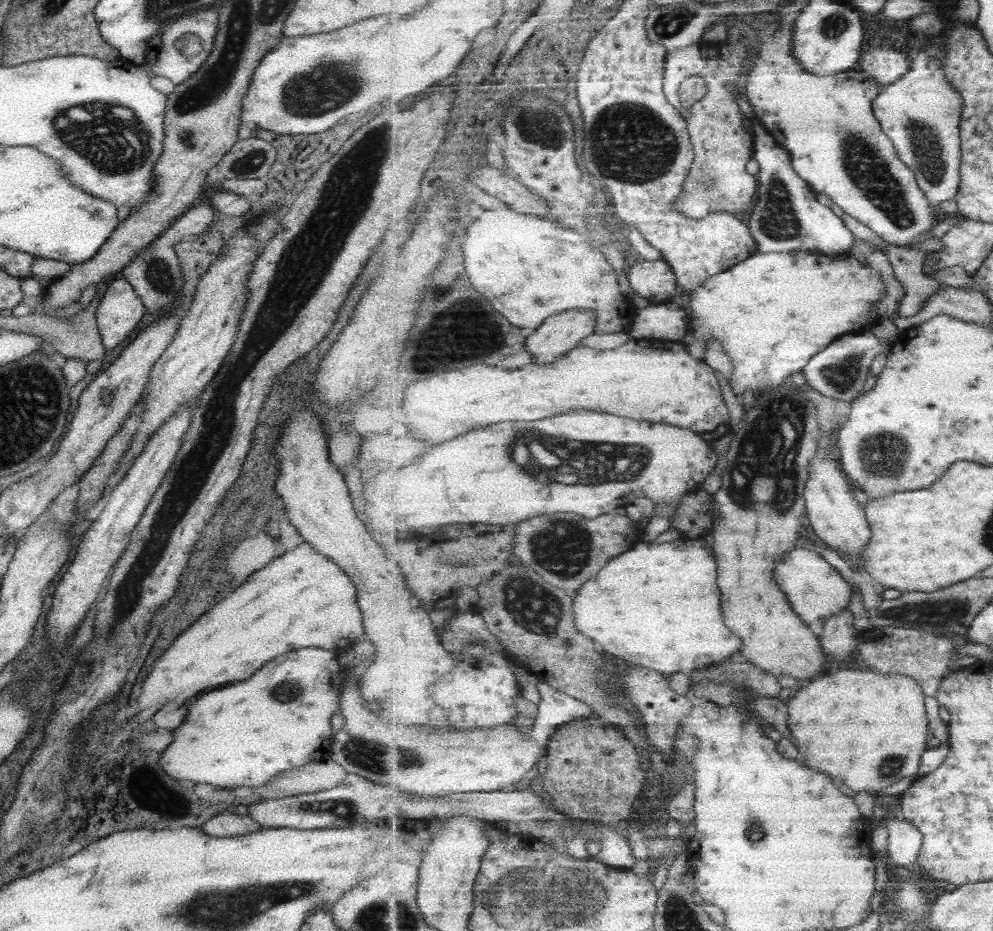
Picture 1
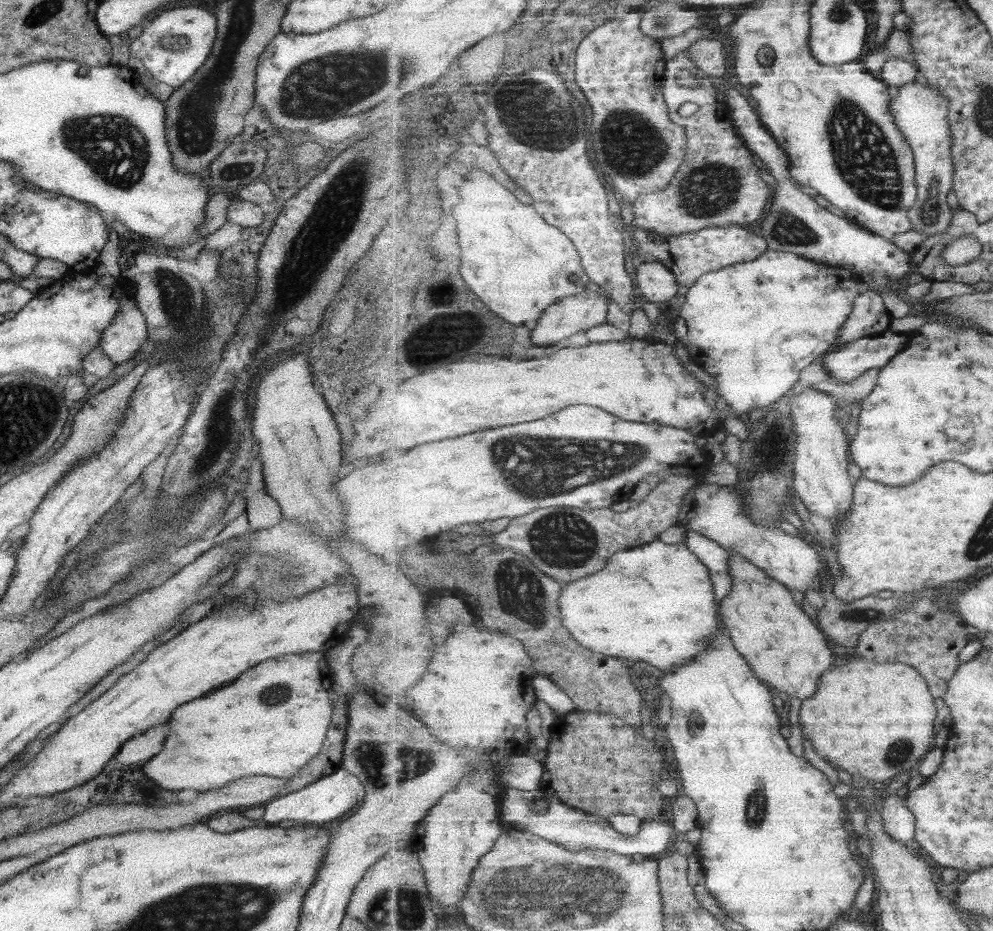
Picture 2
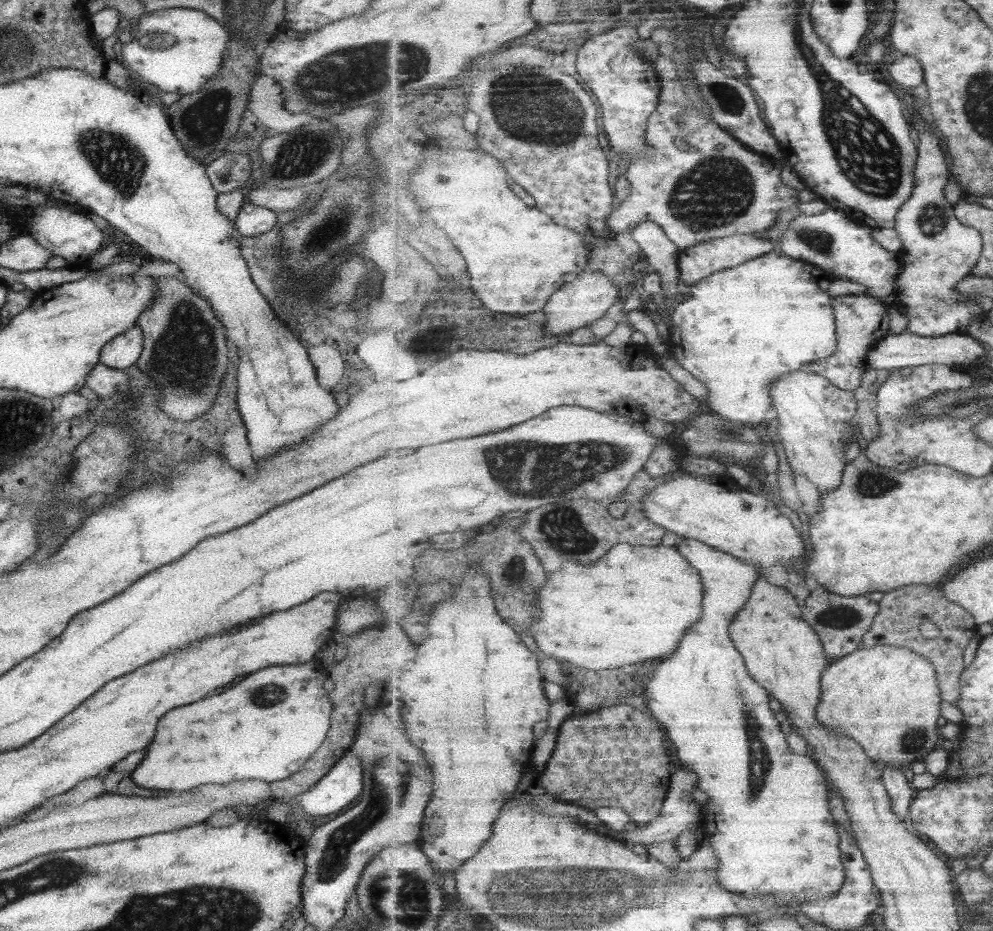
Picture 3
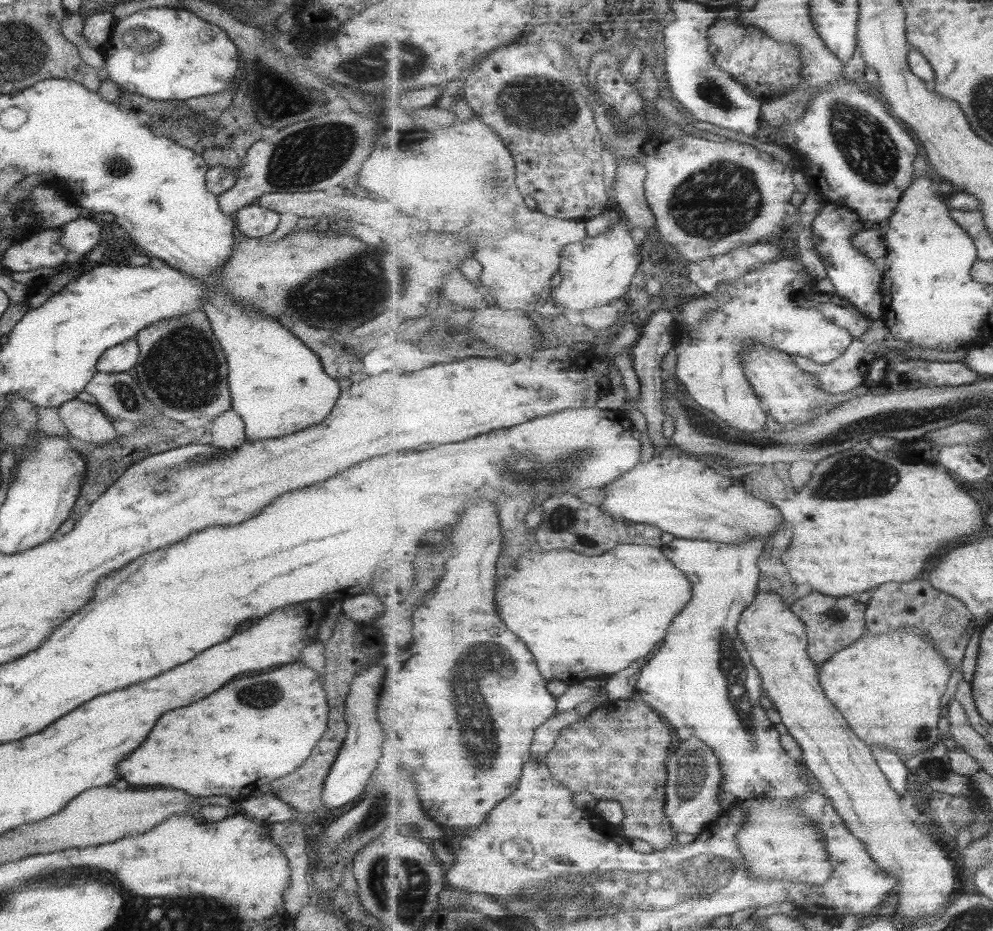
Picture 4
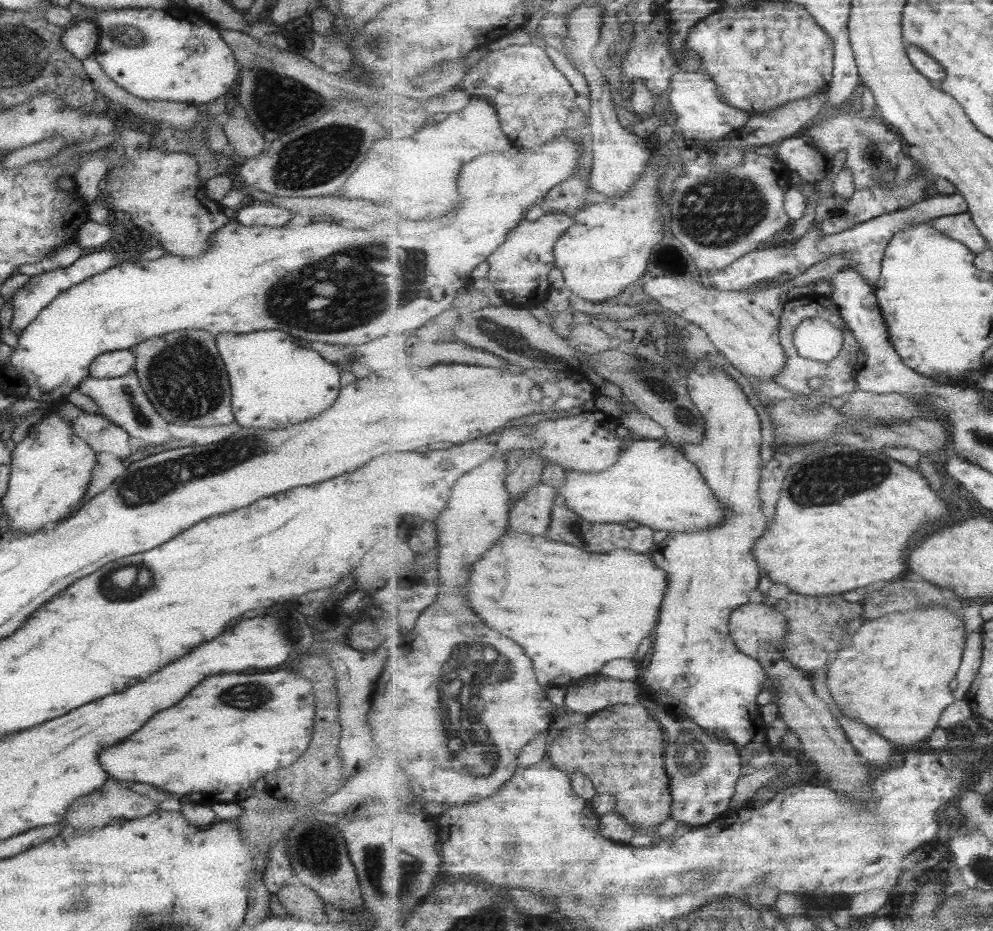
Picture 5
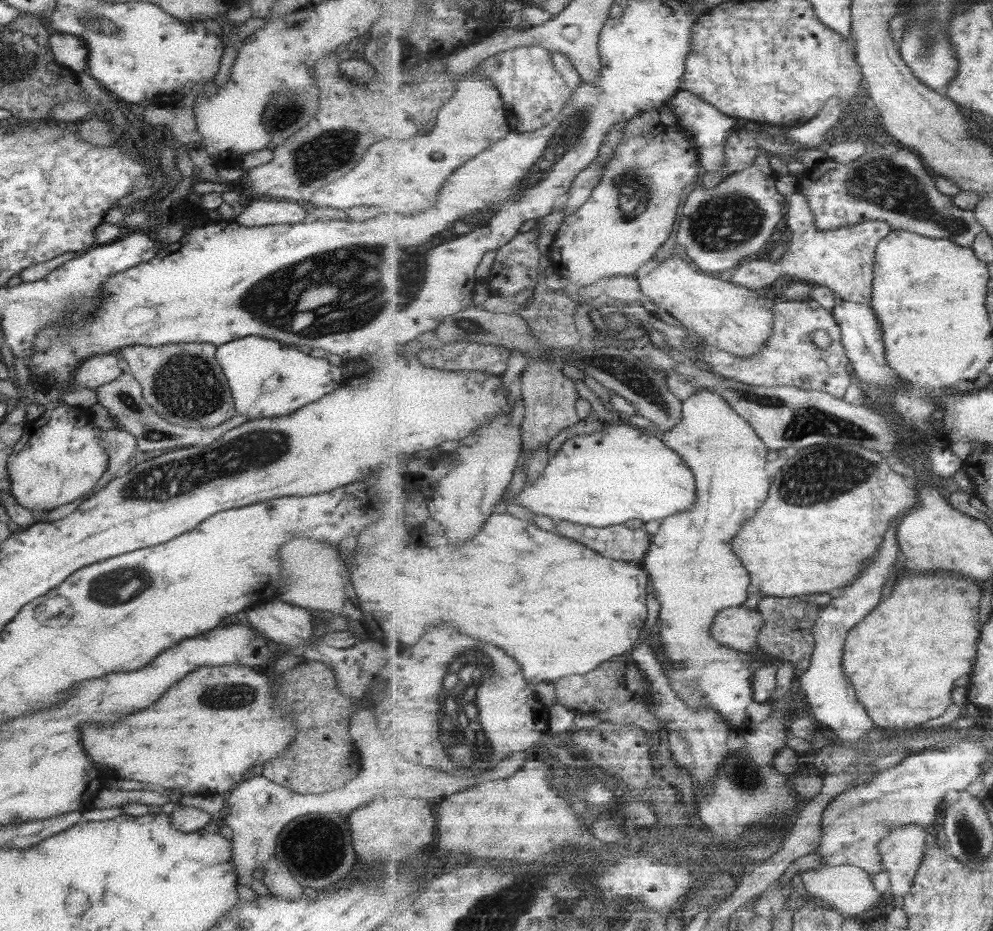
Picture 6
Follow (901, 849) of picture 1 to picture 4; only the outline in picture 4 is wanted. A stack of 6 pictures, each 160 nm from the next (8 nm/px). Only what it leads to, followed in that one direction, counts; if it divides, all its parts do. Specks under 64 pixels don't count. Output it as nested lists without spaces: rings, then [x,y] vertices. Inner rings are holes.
[[[869,744],[874,757],[879,760],[878,765],[890,780],[891,788],[895,789],[902,797],[909,787],[909,774],[911,770],[905,766],[905,761],[897,753],[876,744]]]

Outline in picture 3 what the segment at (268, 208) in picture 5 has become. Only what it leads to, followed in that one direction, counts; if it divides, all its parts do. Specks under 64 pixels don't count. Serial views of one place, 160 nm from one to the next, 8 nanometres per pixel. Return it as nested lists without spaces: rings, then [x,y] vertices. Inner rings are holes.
[[[248,203],[241,206],[232,224],[243,237],[252,237],[267,232],[275,221],[276,215],[272,210]]]

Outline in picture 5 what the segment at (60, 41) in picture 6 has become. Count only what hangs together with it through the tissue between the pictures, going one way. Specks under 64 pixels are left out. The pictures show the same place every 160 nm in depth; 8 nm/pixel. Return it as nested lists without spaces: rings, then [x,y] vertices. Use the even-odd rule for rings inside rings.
[[[78,21],[73,27],[65,30],[61,35],[61,46],[75,56],[77,60],[83,62],[90,57],[99,40],[99,33],[93,21]]]

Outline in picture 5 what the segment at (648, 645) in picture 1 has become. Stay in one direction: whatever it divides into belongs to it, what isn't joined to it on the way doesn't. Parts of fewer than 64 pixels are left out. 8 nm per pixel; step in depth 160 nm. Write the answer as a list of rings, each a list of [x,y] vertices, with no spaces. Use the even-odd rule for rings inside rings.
[[[511,530],[478,562],[475,576],[471,576],[471,608],[491,628],[519,640],[527,648],[527,656],[535,660],[535,676],[544,690],[569,686],[574,679],[600,674],[601,668],[615,658],[635,661],[641,640],[653,639],[661,604],[670,586],[667,571],[659,568],[652,553],[638,553],[623,547],[595,554],[572,544],[553,542],[545,535]]]

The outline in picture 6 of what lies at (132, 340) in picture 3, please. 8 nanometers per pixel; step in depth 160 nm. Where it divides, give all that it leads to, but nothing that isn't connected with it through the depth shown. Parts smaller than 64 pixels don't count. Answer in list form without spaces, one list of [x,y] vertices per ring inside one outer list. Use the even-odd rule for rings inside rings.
[[[109,353],[93,355],[78,365],[73,378],[79,387],[87,387],[89,391],[93,391],[92,388],[107,384],[120,375],[122,371],[117,359],[118,356]]]

